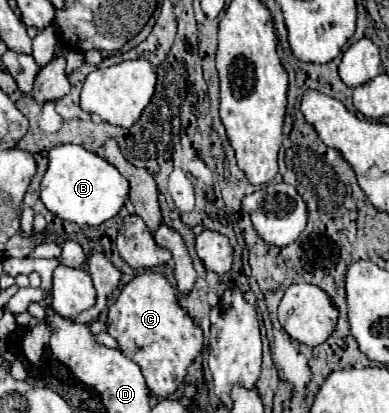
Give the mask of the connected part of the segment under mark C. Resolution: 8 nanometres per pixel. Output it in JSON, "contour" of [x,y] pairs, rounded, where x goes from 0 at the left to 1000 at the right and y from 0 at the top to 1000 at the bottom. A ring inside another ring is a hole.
{"contour":[[[373,656],[342,671],[311,700],[311,714],[280,743],[275,787],[275,806],[290,811],[306,826],[306,845],[362,889],[378,937],[404,961],[455,947],[476,918],[481,889],[522,845],[517,792],[460,738],[455,705],[434,676],[398,656]]]}

